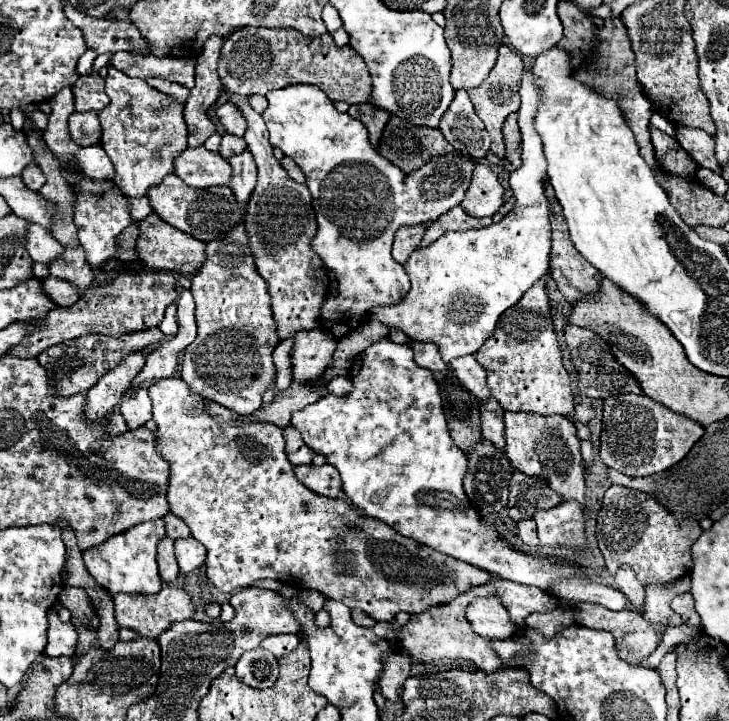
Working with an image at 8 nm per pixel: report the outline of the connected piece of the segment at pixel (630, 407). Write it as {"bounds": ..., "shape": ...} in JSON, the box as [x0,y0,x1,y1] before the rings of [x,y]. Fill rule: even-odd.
{"bounds":[600,394,704,476],"shape":[[[620,394],[604,400],[600,460],[626,476],[652,476],[678,464],[702,438],[704,428],[644,394]]]}

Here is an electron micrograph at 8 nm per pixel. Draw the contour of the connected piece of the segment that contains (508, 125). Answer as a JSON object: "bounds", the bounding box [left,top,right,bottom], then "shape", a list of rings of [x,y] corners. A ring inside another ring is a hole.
{"bounds":[502,114,522,168],"shape":[[[510,114],[506,120],[504,120],[504,126],[502,126],[502,134],[504,134],[504,144],[506,144],[506,160],[518,168],[522,164],[520,160],[520,152],[522,152],[522,142],[520,142],[520,128],[518,128],[518,122],[516,122],[516,114]]]}

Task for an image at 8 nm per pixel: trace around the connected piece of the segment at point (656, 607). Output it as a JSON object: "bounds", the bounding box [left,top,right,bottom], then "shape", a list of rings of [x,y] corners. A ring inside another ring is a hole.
{"bounds":[644,578,690,630],"shape":[[[690,578],[674,580],[668,586],[652,584],[646,588],[646,600],[644,600],[644,618],[650,622],[656,630],[666,630],[670,626],[680,626],[682,620],[676,612],[672,612],[670,602],[674,596],[690,590]]]}

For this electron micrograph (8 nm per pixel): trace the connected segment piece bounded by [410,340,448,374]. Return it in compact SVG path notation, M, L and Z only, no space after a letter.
M410 340L410 346L414 350L414 360L418 362L418 366L428 368L432 372L440 372L440 374L446 374L448 372L448 366L442 362L440 352L438 352L438 348L432 342Z

